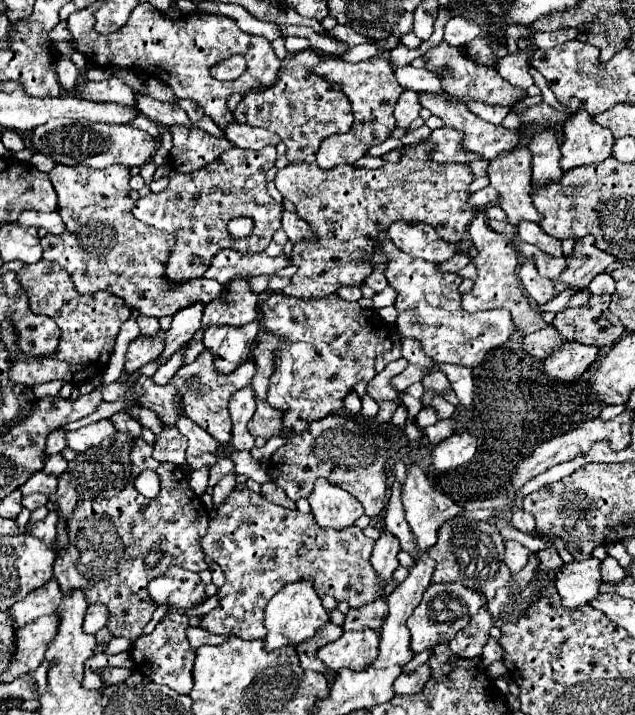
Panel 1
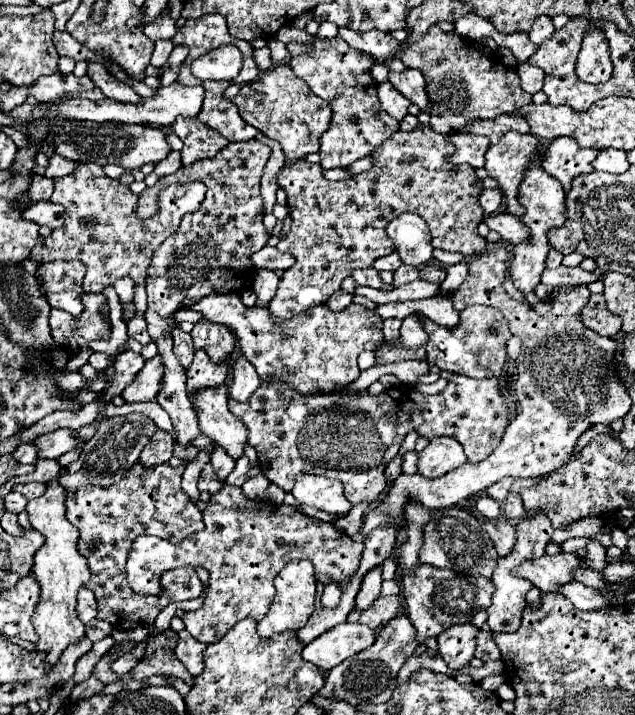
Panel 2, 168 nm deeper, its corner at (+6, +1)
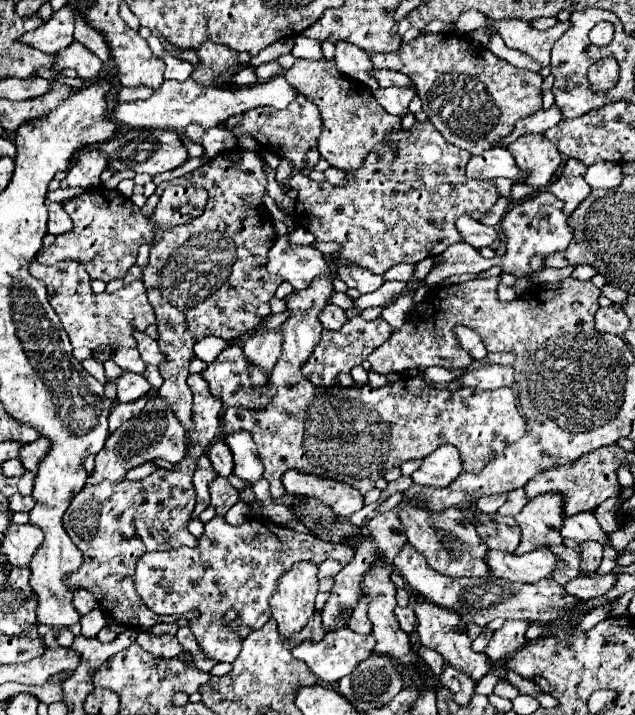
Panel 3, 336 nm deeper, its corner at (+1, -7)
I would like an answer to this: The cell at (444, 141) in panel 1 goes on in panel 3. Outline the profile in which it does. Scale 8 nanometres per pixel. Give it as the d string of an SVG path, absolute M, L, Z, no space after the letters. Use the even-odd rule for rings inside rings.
M492 148L480 156L472 156L466 166L466 176L478 180L492 180L492 178L508 178L514 184L526 180L526 172L522 172L510 152L506 148Z

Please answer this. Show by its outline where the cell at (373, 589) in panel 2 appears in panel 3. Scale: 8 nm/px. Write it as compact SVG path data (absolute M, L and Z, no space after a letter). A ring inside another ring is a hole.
M362 598L362 600L356 604L354 612L350 614L350 620L346 622L346 626L348 626L350 630L358 632L358 634L370 634L370 632L372 632L372 624L370 624L366 612L368 612L368 602L366 602L366 598Z

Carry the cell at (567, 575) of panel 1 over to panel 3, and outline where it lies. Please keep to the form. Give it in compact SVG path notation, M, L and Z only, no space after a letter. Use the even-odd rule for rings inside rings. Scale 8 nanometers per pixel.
M538 548L534 552L528 552L526 556L512 556L512 552L498 552L498 550L488 550L486 554L486 564L490 568L490 574L494 578L506 578L512 582L538 582L540 578L548 578L550 572L556 566L556 556L548 548Z

